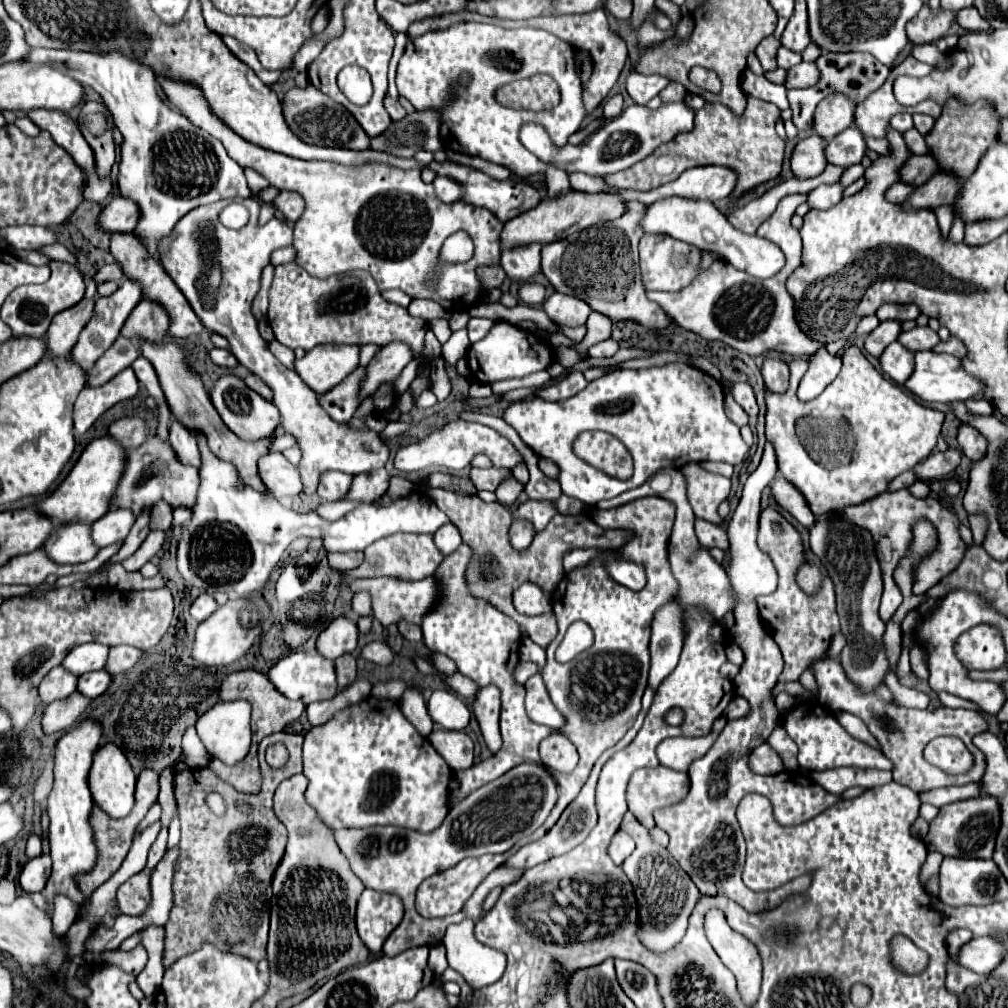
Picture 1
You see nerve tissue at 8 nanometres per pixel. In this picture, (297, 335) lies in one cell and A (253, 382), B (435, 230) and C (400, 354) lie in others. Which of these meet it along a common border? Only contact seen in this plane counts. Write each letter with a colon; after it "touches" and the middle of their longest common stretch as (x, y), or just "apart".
A: apart
B: touches (317, 275)
C: touches (403, 342)

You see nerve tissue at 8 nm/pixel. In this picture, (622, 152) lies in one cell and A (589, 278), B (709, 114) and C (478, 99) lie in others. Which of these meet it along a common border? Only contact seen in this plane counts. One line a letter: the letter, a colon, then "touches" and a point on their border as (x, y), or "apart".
A: apart
B: touches (654, 150)
C: touches (549, 140)

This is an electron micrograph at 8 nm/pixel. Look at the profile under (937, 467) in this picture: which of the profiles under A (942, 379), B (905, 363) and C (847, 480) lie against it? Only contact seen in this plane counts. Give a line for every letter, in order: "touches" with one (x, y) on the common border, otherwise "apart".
A: apart
B: apart
C: touches (923, 461)

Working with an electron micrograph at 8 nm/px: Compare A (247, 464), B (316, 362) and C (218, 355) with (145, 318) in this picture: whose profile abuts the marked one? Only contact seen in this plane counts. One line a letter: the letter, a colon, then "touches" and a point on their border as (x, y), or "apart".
A: touches (148, 339)
B: apart
C: apart

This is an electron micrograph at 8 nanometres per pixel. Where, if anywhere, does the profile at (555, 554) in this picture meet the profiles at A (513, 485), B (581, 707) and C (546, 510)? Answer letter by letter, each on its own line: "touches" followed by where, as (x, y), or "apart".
A: touches (502, 504)
B: touches (612, 528)
C: touches (547, 524)

